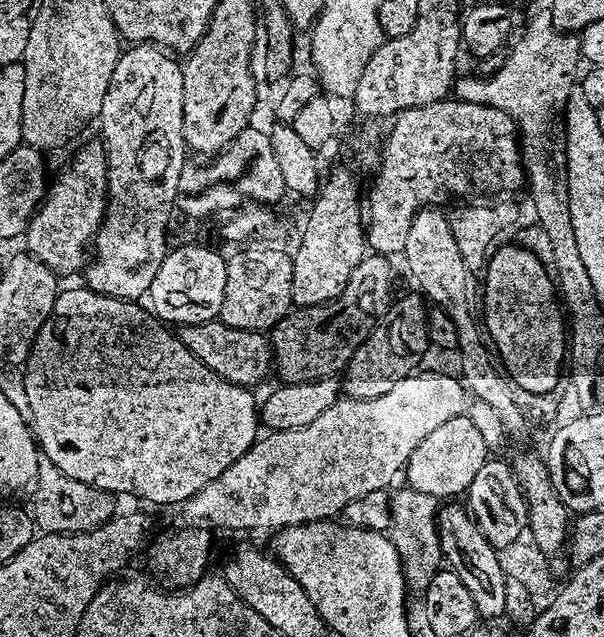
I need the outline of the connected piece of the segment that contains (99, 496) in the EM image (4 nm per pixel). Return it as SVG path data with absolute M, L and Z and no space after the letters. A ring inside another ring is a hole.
M43 456L38 460L38 480L36 481L32 496L32 502L36 505L36 510L34 509L34 522L39 529L41 526L41 531L44 534L82 534L91 532L103 527L114 514L114 511L112 511L113 499L109 495L96 490L92 486L82 486L74 480L70 480L61 470L54 468L54 464L50 459Z

